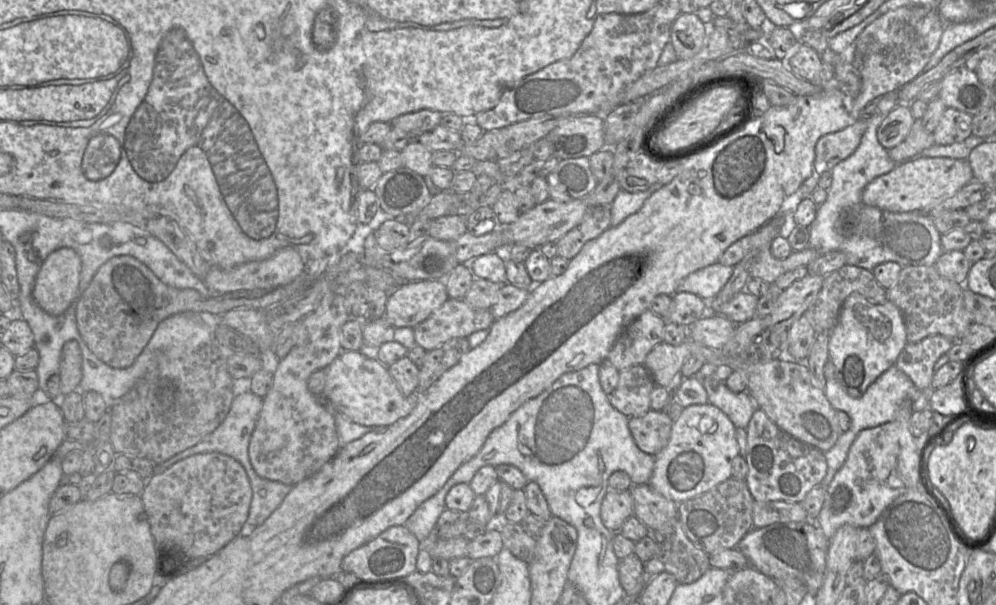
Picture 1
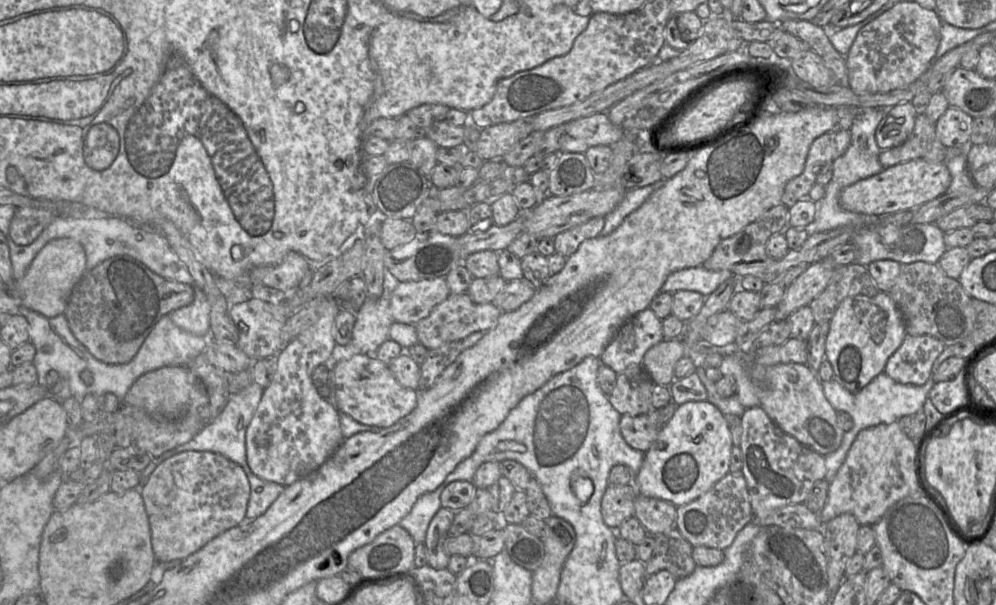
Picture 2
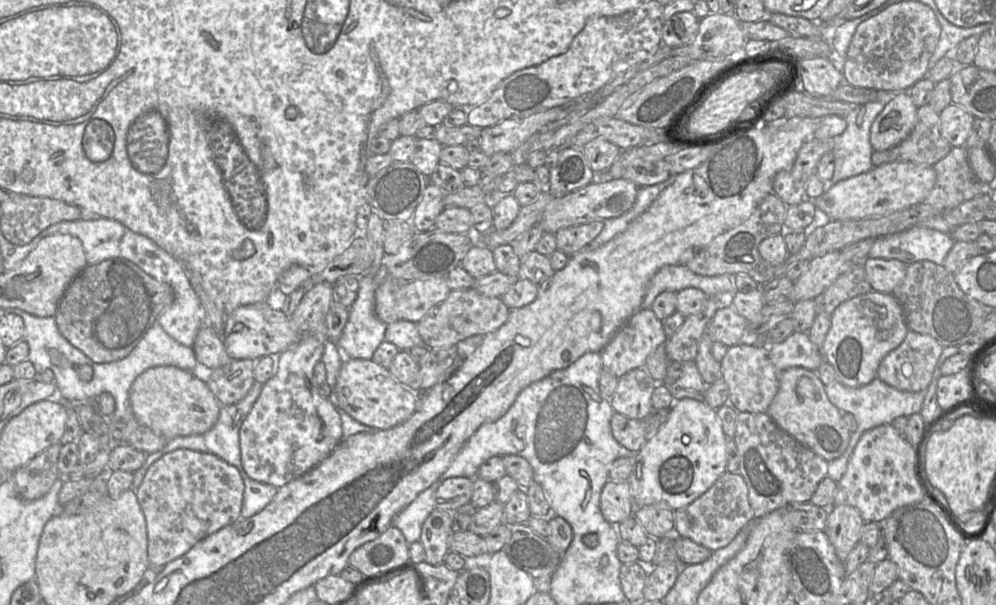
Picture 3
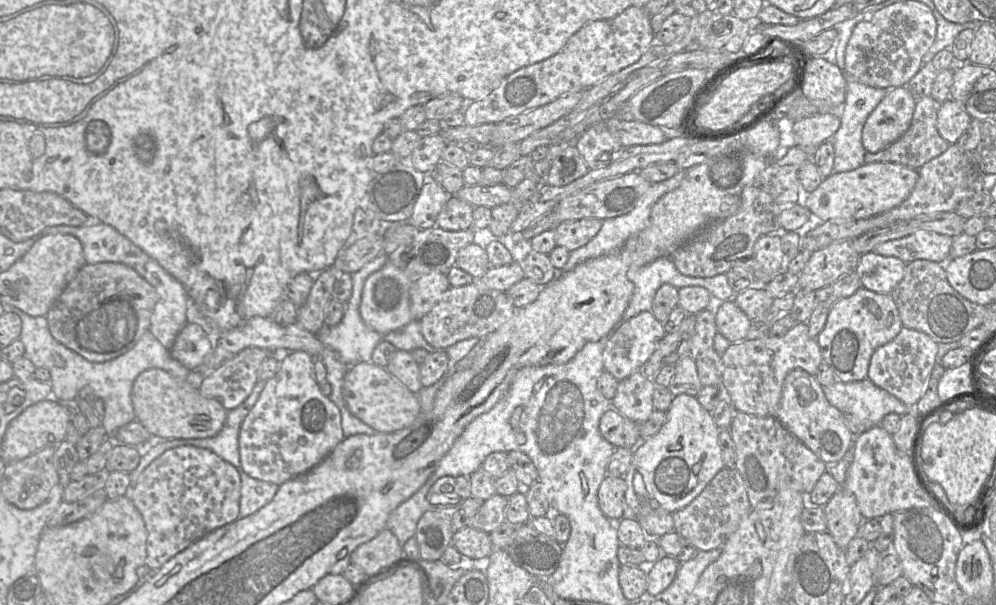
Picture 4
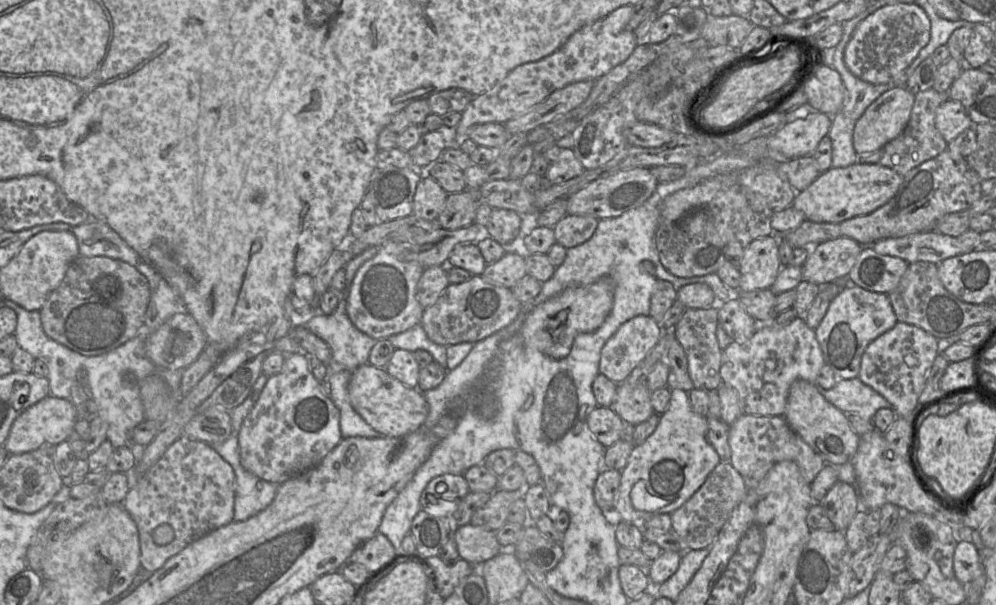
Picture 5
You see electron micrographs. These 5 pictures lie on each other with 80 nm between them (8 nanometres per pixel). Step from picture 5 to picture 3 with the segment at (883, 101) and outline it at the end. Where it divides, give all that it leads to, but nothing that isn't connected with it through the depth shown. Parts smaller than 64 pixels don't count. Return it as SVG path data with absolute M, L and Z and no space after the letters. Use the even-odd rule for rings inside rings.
M898 92L871 125L873 150L885 151L905 140L915 126L917 109L908 92Z

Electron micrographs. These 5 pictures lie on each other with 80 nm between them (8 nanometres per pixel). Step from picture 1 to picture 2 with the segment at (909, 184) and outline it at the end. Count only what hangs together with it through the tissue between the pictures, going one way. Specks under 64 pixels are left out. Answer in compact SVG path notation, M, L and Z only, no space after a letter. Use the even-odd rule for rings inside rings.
M914 159L885 168L879 174L862 179L842 190L840 205L845 210L866 215L887 215L920 206L946 193L951 183L951 175L945 162L931 162Z

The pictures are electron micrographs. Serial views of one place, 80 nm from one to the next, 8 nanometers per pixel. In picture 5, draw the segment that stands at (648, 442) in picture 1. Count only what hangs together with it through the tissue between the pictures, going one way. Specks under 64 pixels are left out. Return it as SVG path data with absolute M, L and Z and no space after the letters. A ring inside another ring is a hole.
M596 407L587 417L588 427L604 447L608 448L621 439L632 442L634 426L629 426L611 407Z

